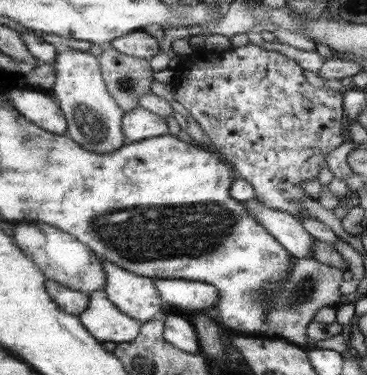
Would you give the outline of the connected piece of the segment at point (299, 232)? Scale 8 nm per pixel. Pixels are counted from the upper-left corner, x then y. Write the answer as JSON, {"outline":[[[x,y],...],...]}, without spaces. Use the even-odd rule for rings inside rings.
{"outline":[[[256,198],[246,203],[250,215],[267,230],[294,257],[310,258],[314,250],[314,240],[307,232],[299,217],[288,212],[280,212],[274,208],[262,206]],[[252,201],[252,204],[250,204]]]}

